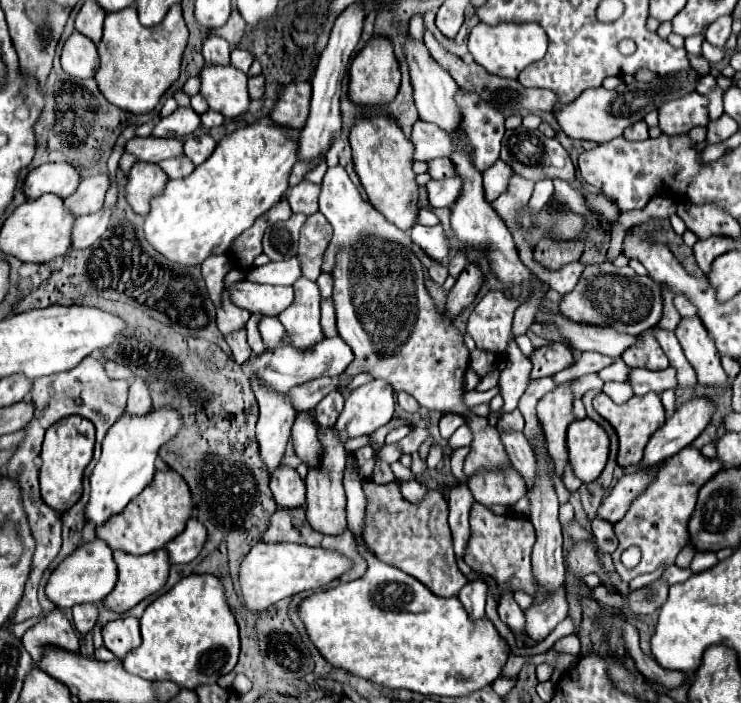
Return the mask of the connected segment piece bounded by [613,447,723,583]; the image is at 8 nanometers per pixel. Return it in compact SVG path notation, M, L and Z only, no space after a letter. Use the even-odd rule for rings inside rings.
M693 447L683 449L681 453L671 457L667 463L659 465L655 479L631 503L625 517L615 523L615 537L619 539L619 547L613 553L613 563L615 563L615 569L623 581L629 583L639 575L653 573L661 565L665 565L665 567L675 565L677 553L689 541L687 523L689 523L689 517L695 509L697 493L709 479L713 479L713 475L717 475L721 471L721 467L723 465L719 465L719 459L705 459L701 455L701 451L697 451ZM629 547L641 549L641 561L633 569L627 569L621 563L621 553Z

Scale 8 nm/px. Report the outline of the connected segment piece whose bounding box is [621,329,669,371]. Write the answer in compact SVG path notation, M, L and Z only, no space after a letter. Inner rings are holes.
M647 329L645 333L641 333L641 339L629 347L621 359L629 365L629 367L645 367L651 371L659 371L659 369L667 369L669 361L663 353L663 349L659 347L659 341L653 335L653 329Z

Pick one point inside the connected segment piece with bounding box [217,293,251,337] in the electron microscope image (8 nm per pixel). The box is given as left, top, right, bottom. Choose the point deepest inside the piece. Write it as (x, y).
(230, 318)

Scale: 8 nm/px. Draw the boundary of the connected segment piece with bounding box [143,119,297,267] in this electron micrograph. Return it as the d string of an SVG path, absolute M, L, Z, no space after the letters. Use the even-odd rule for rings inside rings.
M261 119L249 127L237 129L235 133L223 137L213 155L205 163L195 167L189 177L167 181L165 191L159 197L153 197L151 211L145 217L143 225L145 239L157 253L179 265L201 265L211 255L225 255L231 243L245 229L249 229L257 217L277 205L283 191L289 187L287 179L295 163L295 145L283 141L283 133L275 129L275 123L271 119Z

